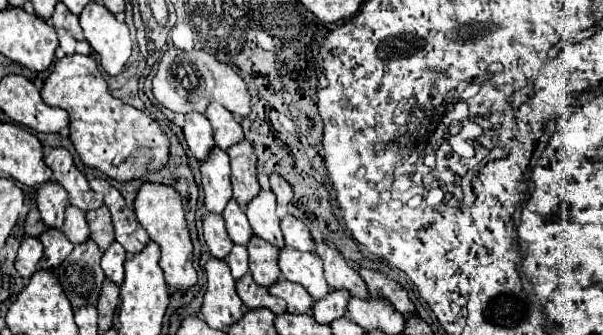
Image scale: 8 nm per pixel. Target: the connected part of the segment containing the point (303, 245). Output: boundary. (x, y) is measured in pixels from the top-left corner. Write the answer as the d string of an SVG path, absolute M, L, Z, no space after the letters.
M285 215L281 219L281 231L283 231L285 243L289 247L299 249L299 251L313 251L315 249L315 241L313 241L307 225L303 225L293 215Z

